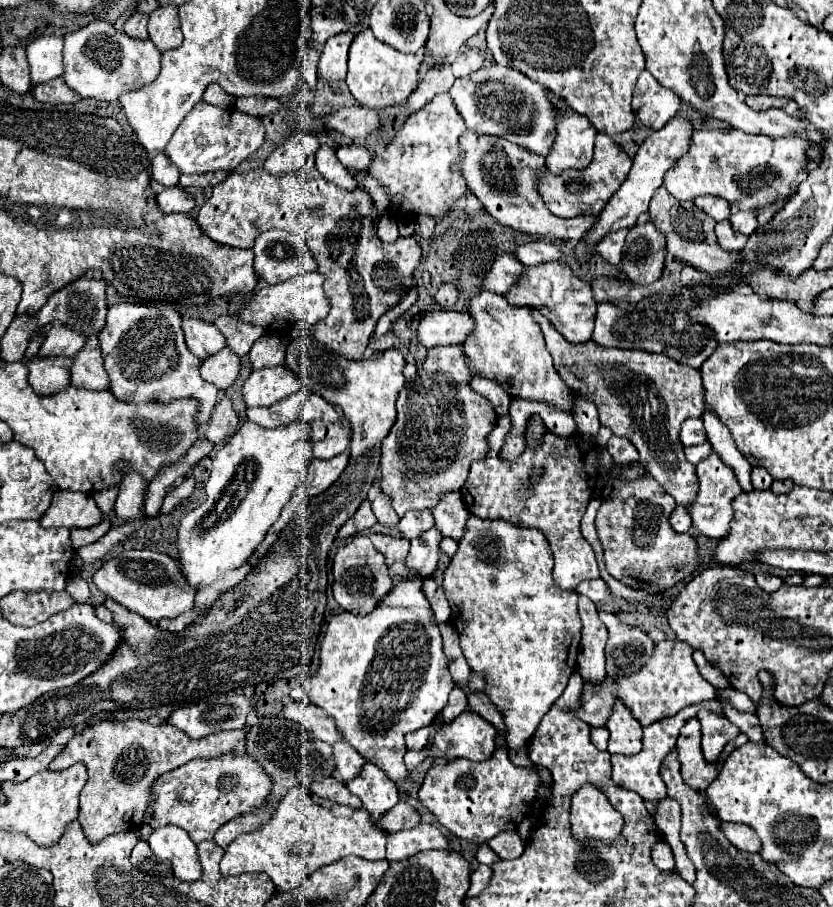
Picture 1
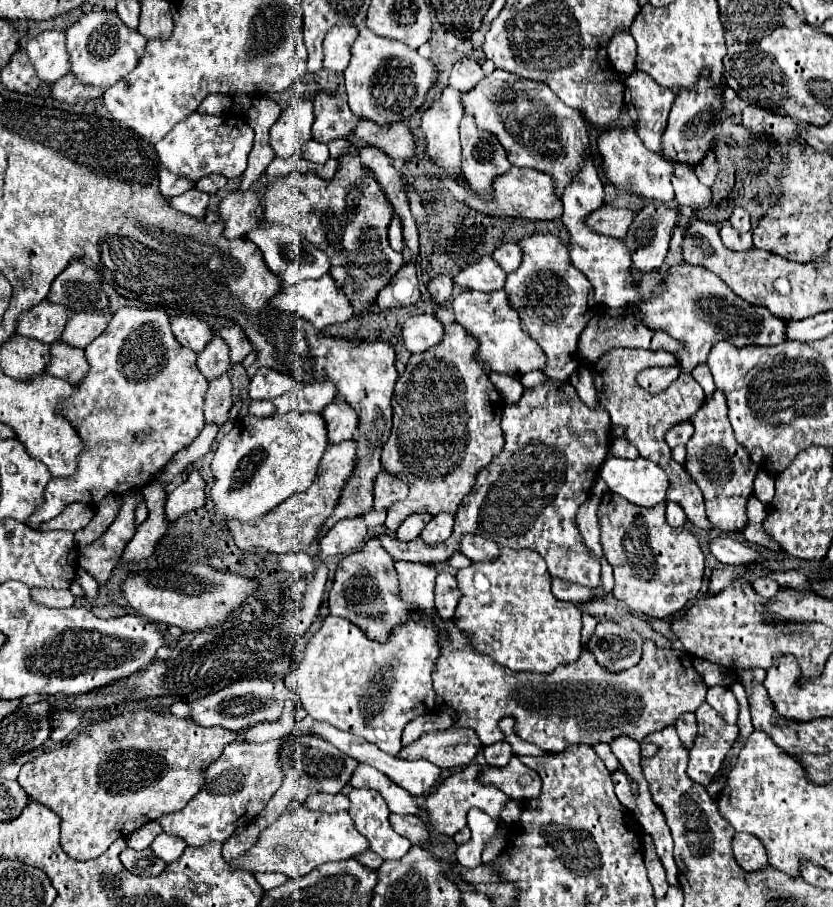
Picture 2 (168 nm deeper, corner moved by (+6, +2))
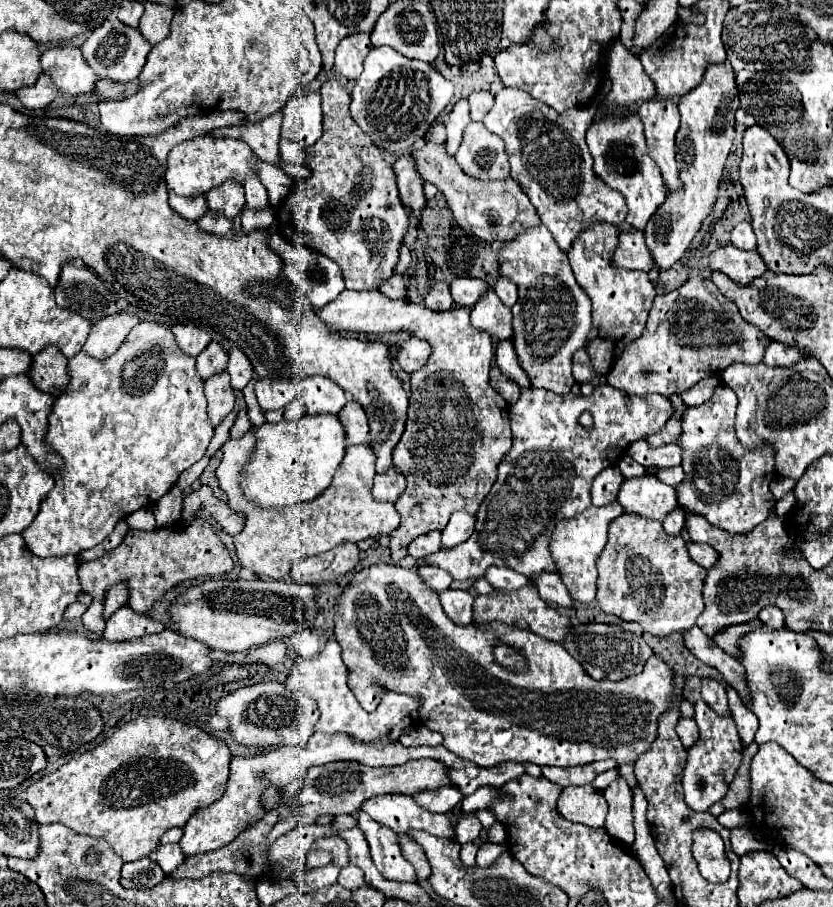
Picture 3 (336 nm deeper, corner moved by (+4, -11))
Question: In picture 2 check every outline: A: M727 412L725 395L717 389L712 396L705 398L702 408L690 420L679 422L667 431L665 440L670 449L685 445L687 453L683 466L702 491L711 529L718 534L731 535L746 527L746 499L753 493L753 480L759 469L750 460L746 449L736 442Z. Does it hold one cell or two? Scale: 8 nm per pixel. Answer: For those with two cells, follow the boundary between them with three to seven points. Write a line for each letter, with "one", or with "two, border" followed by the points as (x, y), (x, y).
A: two, border (690, 420), (693, 431), (686, 444)

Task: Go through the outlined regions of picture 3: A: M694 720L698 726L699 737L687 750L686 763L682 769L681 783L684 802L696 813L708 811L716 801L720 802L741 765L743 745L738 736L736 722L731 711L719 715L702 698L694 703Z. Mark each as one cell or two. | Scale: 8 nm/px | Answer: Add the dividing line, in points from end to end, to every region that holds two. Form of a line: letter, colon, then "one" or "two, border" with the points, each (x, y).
A: one

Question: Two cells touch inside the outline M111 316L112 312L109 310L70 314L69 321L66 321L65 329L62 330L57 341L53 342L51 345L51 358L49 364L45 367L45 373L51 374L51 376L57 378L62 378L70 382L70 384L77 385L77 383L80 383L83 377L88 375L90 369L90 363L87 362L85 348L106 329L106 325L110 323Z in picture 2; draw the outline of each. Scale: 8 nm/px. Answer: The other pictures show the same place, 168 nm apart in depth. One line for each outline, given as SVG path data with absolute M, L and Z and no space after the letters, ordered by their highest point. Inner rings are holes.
M86 311L69 315L69 321L66 321L65 329L57 339L57 342L63 342L73 348L85 349L94 341L98 335L109 325L112 312Z
M53 342L51 358L45 367L45 373L62 378L77 385L88 375L90 363L87 362L85 349L73 348L63 342Z

